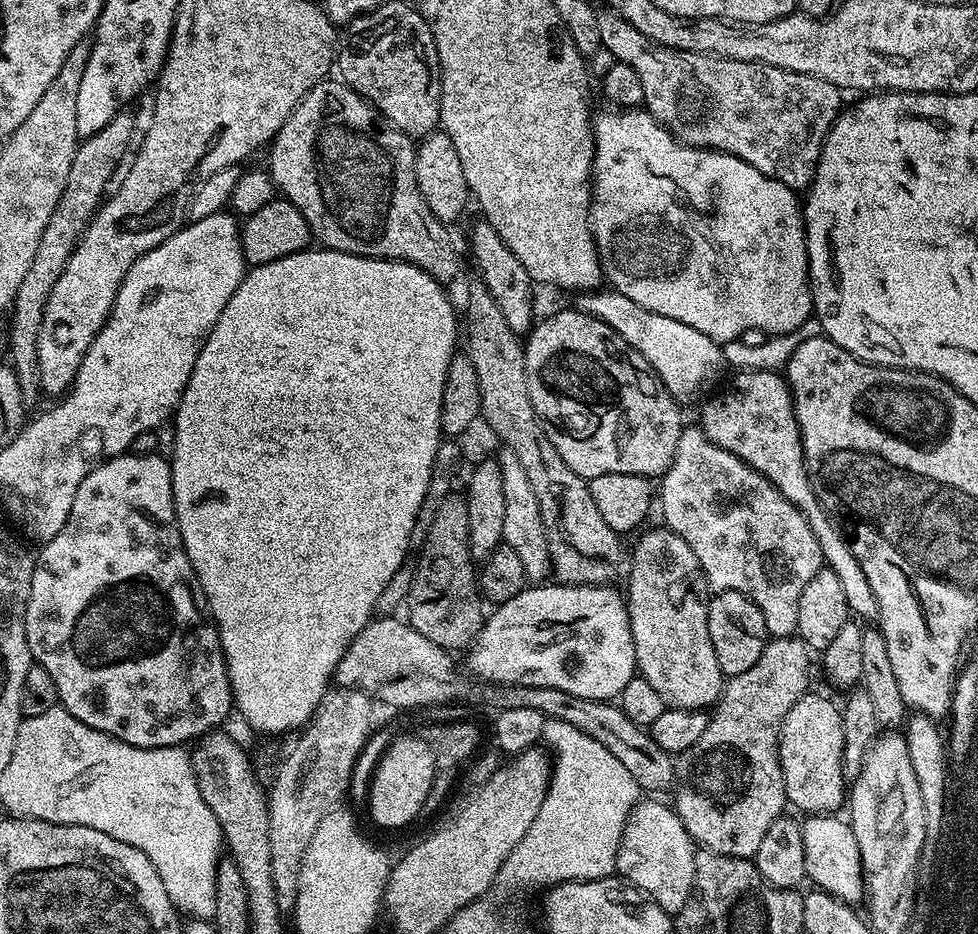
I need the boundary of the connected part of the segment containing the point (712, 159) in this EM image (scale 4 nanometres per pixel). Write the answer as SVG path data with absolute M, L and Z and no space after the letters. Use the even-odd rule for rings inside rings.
M639 107L623 110L608 110L595 117L594 135L596 149L592 159L592 237L600 255L600 265L604 271L603 279L608 280L615 291L626 294L630 302L646 306L654 314L663 314L674 318L674 322L686 322L694 330L702 330L706 338L723 346L732 340L747 337L747 332L764 332L768 336L777 336L798 330L802 322L813 315L812 287L808 285L808 251L804 233L804 214L802 200L793 189L782 182L754 170L742 158L725 152L716 152L713 148L695 148L677 140L663 124Z

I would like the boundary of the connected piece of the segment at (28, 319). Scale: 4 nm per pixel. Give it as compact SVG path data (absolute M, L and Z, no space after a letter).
M131 111L119 112L98 134L85 136L77 143L74 162L70 162L70 178L66 182L66 190L62 190L62 198L58 198L58 206L54 206L54 214L50 214L50 222L46 222L46 230L42 230L42 242L38 242L38 250L34 253L34 262L30 262L30 270L26 270L26 278L22 286L18 286L16 299L10 305L12 325L8 328L8 352L12 355L10 366L16 371L18 386L22 390L25 405L32 406L39 396L40 371L38 370L38 330L42 326L42 314L46 310L46 298L50 298L50 290L54 290L54 282L62 274L72 251L79 244L88 229L88 224L100 209L110 185L112 175L120 164L120 159L133 147L132 135L136 132L136 120Z

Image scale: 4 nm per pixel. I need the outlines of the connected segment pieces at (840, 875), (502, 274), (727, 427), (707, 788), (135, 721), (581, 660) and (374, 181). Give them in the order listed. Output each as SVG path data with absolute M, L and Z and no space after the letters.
M812 814L801 823L802 830L802 850L806 852L806 877L809 881L813 880L815 887L822 892L829 892L843 900L845 904L853 906L859 905L865 899L864 891L864 871L860 868L860 851L858 842L852 833L851 823L847 819L839 820L836 814Z
M480 218L472 228L472 233L468 236L468 248L472 251L472 256L476 259L476 264L480 267L479 279L482 281L488 293L494 298L498 310L502 310L502 318L510 326L510 330L517 334L527 334L534 327L532 320L532 288L534 281L532 275L514 258L514 250L502 242L498 230L490 226L487 220Z
M764 368L740 370L735 375L729 388L721 387L699 405L699 428L706 438L710 438L710 442L734 454L755 472L765 476L804 515L806 522L810 522L810 530L814 530L814 538L818 538L826 567L834 570L834 574L838 574L838 582L842 582L849 613L853 617L878 617L874 590L870 590L870 582L866 582L866 574L862 574L862 566L858 566L858 558L854 558L848 537L844 535L841 525L820 505L816 489L808 477L802 434L787 379L779 371L767 372Z
M792 634L769 639L762 658L746 674L727 677L702 738L676 760L674 807L701 849L720 856L755 857L770 822L785 811L780 765L780 727L790 706L809 691L810 649Z
M136 452L104 460L97 468L90 470L90 474L82 478L78 494L74 494L74 506L70 506L66 526L62 526L55 538L41 548L44 549L40 556L38 552L34 560L30 598L26 606L26 642L30 646L33 661L45 668L50 673L50 678L54 678L54 686L58 686L59 707L74 714L78 722L86 722L86 726L102 730L135 748L174 748L187 745L191 736L200 738L205 733L219 729L223 725L220 723L228 715L233 715L228 667L224 654L214 652L214 648L220 645L220 640L214 640L213 630L208 628L210 622L204 622L202 606L198 606L198 602L206 602L206 598L184 549L172 493L172 465L165 457L156 452Z
M548 583L526 586L514 594L514 598L487 613L484 625L467 653L467 671L490 684L553 688L566 690L566 694L574 694L578 700L615 701L622 686L638 672L625 597L606 584Z
M325 78L315 84L302 98L302 102L298 102L298 106L292 111L290 118L286 118L286 122L280 127L276 137L270 141L271 148L272 153L268 156L266 168L272 173L273 185L279 191L280 188L284 191L281 192L283 199L287 200L289 204L298 206L298 210L302 210L304 220L310 226L313 237L317 241L321 240L324 243L321 245L325 249L355 256L372 256L375 260L405 260L408 264L416 264L422 270L426 270L426 274L430 274L441 284L451 285L451 280L455 278L456 271L460 268L460 256L456 253L456 244L452 241L451 234L448 233L451 231L438 218L434 218L430 206L426 206L426 198L422 198L420 188L416 185L416 144L413 137L398 130L386 117L381 116L377 108L363 100L349 84L339 78Z

